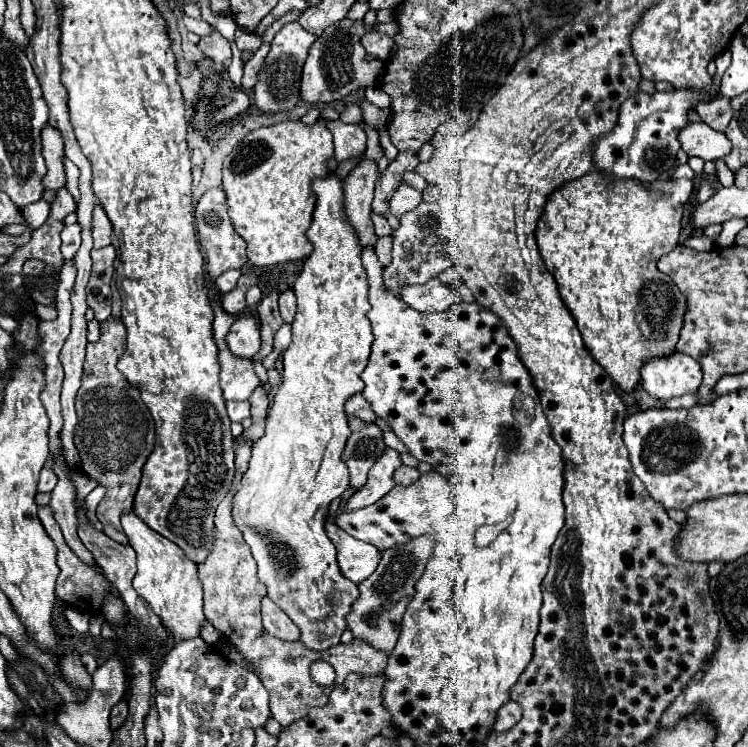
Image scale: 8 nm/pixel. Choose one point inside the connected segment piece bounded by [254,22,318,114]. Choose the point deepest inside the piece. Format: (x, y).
(278, 88)

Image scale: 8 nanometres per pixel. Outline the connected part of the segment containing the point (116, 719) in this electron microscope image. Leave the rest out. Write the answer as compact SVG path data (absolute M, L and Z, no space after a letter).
M120 700L114 708L112 708L112 714L110 714L110 724L112 724L112 730L116 730L128 716L128 704L126 700Z

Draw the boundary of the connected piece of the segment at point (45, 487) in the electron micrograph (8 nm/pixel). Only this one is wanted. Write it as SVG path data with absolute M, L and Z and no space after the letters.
M42 468L40 472L40 482L38 482L38 492L52 492L58 482L58 476L54 474L52 468Z

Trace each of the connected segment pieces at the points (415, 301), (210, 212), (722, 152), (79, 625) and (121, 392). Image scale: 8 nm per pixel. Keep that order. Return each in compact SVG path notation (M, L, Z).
M430 278L426 284L408 284L400 290L400 300L418 312L446 312L458 298L448 284Z
M212 188L200 196L200 200L194 208L194 218L196 218L194 224L198 230L200 246L206 252L206 270L212 280L230 268L242 268L246 264L248 258L246 258L244 240L232 230L232 222L226 212L226 198L220 188Z
M690 122L684 130L680 130L680 144L688 156L698 156L710 162L726 158L732 148L724 132L708 128L706 122Z
M68 606L65 610L65 617L69 625L79 633L88 632L90 619L89 614L84 614L84 612L80 612L80 610Z
M110 316L100 324L100 332L100 340L86 346L82 386L76 394L78 424L74 430L74 444L80 452L82 470L106 486L106 496L96 508L96 516L102 522L104 532L116 542L128 544L120 516L132 510L142 466L156 442L156 426L146 404L140 400L138 390L116 368L116 362L126 350L124 322Z

